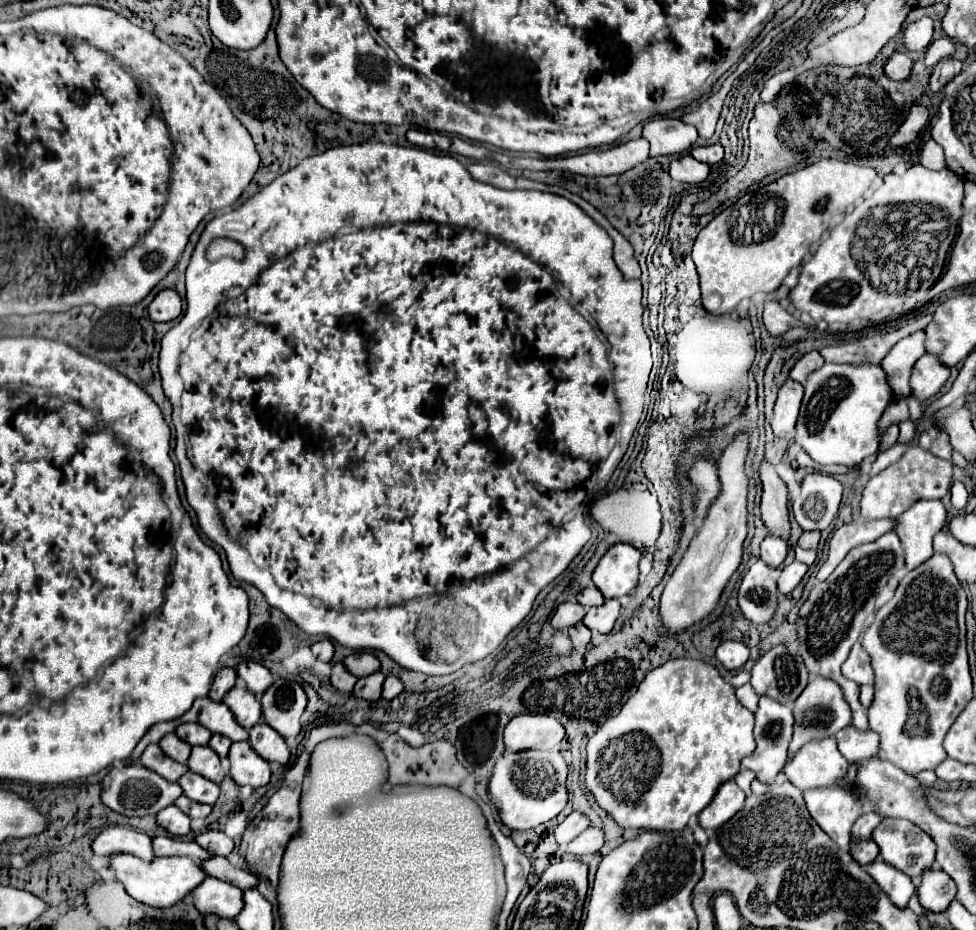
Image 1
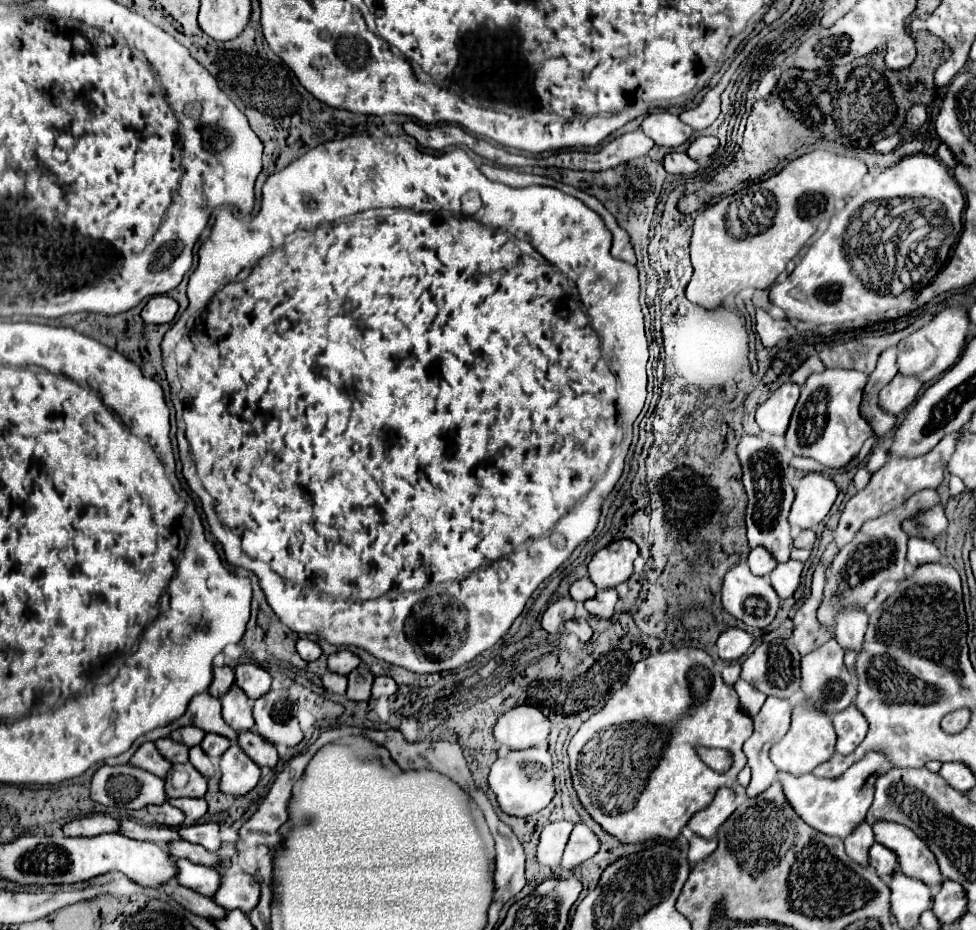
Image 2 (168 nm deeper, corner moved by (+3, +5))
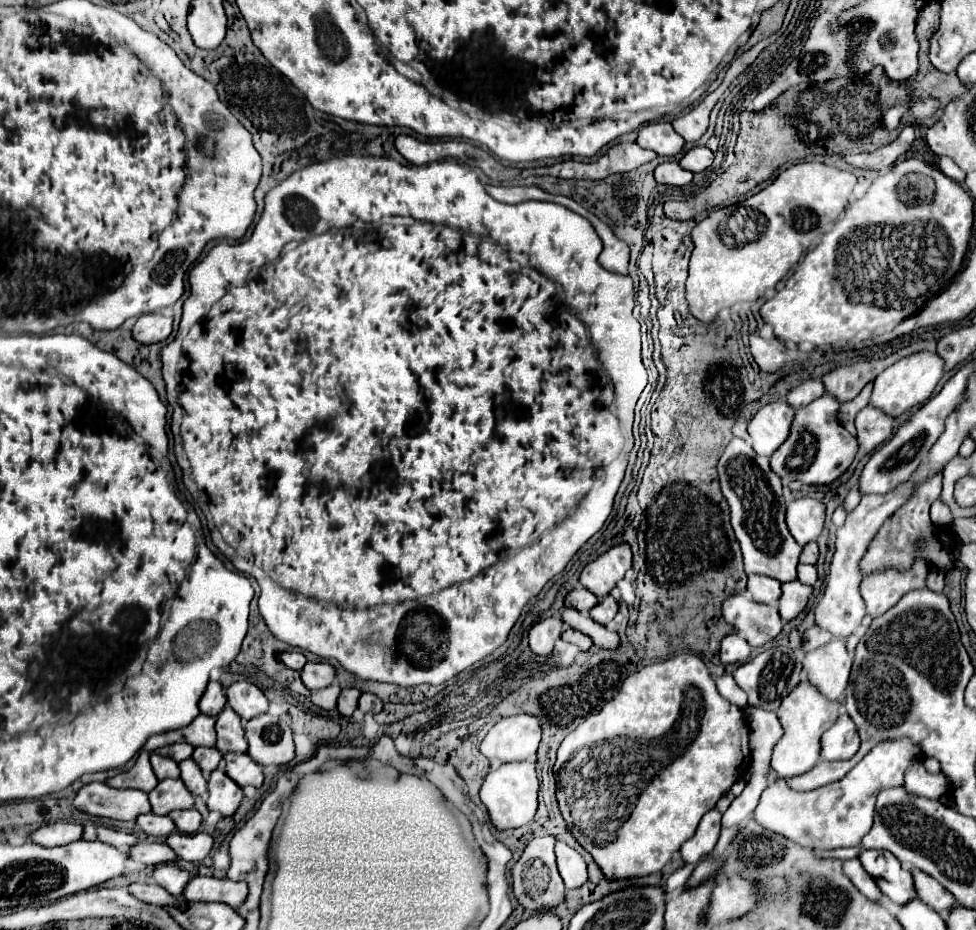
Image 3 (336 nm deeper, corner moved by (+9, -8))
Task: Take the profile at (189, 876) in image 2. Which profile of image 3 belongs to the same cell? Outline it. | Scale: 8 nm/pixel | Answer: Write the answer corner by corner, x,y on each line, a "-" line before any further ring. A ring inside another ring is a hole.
170,863
170,865
160,865
154,871
154,879
158,881
158,885
162,885
168,893
174,893
174,897
182,897
184,887
190,883
190,873
180,869
178,865

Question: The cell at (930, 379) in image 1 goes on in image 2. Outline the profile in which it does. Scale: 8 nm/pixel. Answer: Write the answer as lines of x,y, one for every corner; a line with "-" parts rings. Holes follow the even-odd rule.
896,376
880,390
880,410
898,416
900,412
904,412
912,406
920,388
922,388
920,380

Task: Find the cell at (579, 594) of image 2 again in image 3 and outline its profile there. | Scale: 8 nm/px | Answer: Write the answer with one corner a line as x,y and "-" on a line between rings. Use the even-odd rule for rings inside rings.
576,587
576,589
572,589
572,591
566,595
566,601
564,601
566,607
576,609
576,611
590,611
596,603
598,603
596,595
590,593
590,591
584,589
584,587

